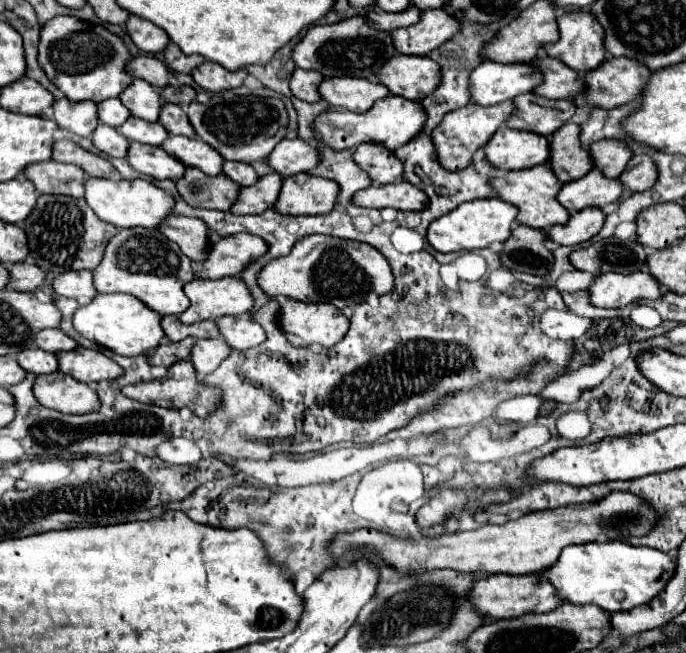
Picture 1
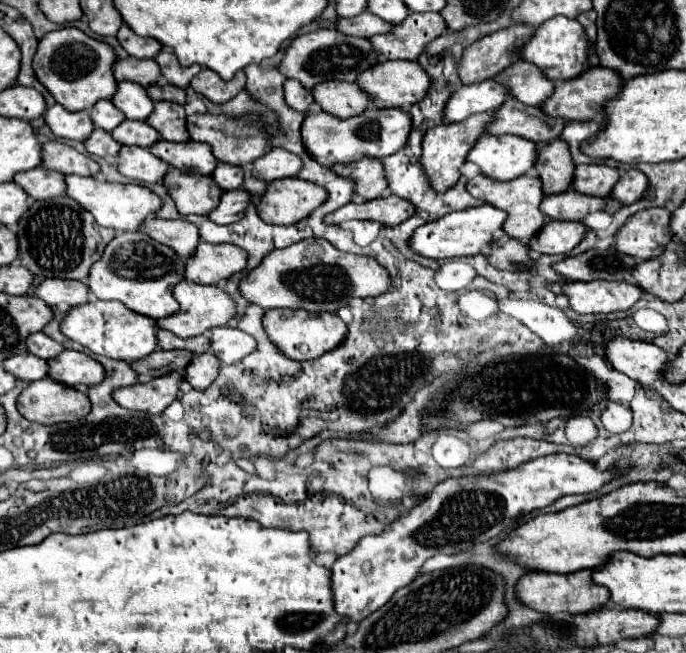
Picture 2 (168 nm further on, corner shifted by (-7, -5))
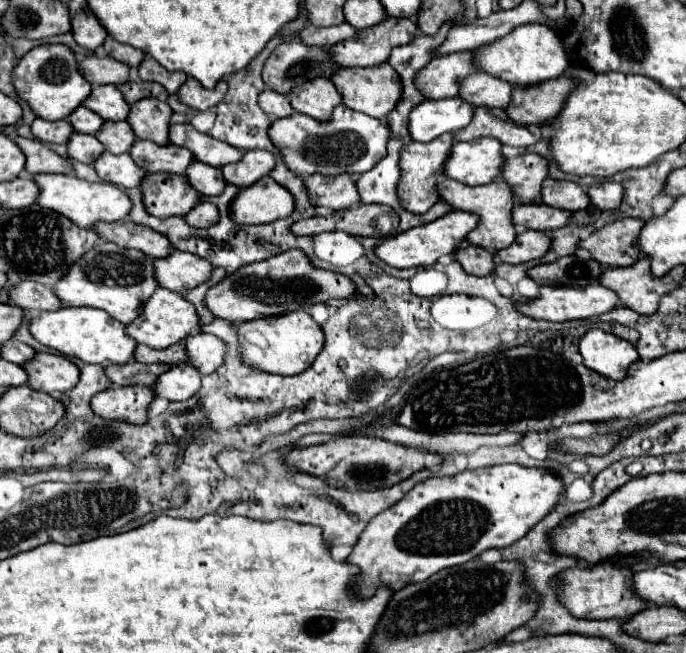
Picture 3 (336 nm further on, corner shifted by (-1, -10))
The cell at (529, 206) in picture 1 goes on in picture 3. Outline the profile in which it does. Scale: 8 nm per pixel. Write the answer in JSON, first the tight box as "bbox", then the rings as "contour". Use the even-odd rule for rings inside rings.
{"bbox":[437,177,515,251],"contour":[[[439,177],[437,179],[437,193],[451,207],[455,207],[459,211],[473,213],[473,215],[477,215],[481,219],[477,223],[477,227],[473,231],[469,231],[469,235],[467,235],[467,241],[471,245],[485,247],[487,251],[499,251],[499,249],[509,247],[513,243],[513,239],[515,239],[515,227],[509,221],[509,211],[513,209],[515,203],[513,203],[513,195],[509,195],[509,187],[505,187],[505,181],[501,181],[499,177],[493,179],[491,183],[477,185],[477,187],[453,181],[449,177]]]}

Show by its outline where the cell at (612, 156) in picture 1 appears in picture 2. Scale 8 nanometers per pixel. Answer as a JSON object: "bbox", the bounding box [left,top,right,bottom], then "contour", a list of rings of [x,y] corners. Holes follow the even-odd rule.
{"bbox":[573,164,619,198],"contour":[[[581,164],[575,168],[573,188],[583,194],[607,198],[615,182],[619,182],[617,168],[611,168],[607,164]]]}

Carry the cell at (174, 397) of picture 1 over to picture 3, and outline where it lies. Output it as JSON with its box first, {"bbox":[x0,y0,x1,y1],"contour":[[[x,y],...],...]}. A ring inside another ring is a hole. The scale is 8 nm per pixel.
{"bbox":[91,387,153,425],"contour":[[[117,387],[95,393],[91,409],[107,421],[127,421],[141,425],[147,421],[147,407],[153,401],[149,387]]]}

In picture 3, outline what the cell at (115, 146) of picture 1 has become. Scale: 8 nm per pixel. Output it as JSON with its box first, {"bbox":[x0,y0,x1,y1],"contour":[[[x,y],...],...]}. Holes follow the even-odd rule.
{"bbox":[67,133,105,163],"contour":[[[73,133],[67,141],[67,153],[71,159],[81,161],[81,163],[93,163],[97,155],[105,151],[101,143],[97,141],[95,135],[85,135],[85,133]]]}

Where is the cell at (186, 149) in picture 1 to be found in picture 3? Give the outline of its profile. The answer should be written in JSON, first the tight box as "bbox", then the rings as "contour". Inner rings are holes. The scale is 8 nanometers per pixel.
{"bbox":[129,139,193,173],"contour":[[[137,139],[131,145],[129,155],[147,173],[157,173],[157,171],[185,173],[185,167],[193,161],[189,151],[185,151],[183,147],[177,147],[171,143],[169,145],[157,145],[149,139]]]}

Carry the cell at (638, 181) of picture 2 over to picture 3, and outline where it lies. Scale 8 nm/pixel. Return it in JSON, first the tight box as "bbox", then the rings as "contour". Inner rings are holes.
{"bbox":[585,183,621,211],"contour":[[[599,183],[599,185],[591,185],[585,191],[591,199],[591,205],[601,209],[601,211],[615,211],[621,205],[621,185],[619,183]]]}

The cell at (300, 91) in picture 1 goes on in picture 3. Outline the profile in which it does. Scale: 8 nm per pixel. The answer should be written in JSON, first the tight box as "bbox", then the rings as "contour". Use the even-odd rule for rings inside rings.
{"bbox":[259,89,293,119],"contour":[[[265,89],[265,91],[259,93],[259,107],[261,107],[269,117],[273,115],[273,117],[277,117],[277,119],[287,117],[287,115],[293,113],[293,107],[291,107],[289,99],[287,99],[285,95],[275,93],[275,91],[269,91],[269,89]]]}

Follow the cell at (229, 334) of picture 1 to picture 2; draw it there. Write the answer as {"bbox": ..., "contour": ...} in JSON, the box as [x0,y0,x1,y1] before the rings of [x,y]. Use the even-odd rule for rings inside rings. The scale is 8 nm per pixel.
{"bbox":[209,326,257,364],"contour":[[[231,326],[209,330],[209,338],[211,338],[213,352],[223,364],[235,364],[257,348],[257,340],[251,334]]]}

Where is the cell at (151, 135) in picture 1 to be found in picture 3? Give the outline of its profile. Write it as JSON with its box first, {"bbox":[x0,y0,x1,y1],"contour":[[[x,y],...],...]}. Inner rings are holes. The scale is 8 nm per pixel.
{"bbox":[95,121,135,155],"contour":[[[105,121],[99,127],[99,131],[95,133],[95,137],[113,155],[127,153],[129,147],[135,141],[135,135],[133,135],[133,131],[131,131],[131,127],[129,127],[127,121]]]}

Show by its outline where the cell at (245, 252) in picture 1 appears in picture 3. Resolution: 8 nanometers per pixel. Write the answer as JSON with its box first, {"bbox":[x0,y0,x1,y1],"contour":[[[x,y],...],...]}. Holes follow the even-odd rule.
{"bbox":[153,253,209,295],"contour":[[[171,253],[169,257],[155,259],[153,271],[159,287],[181,295],[209,279],[209,263],[189,253]]]}

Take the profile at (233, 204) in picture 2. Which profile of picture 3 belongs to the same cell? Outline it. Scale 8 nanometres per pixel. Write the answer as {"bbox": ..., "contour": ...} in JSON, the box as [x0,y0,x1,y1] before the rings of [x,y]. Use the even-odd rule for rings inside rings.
{"bbox":[183,201,217,227],"contour":[[[201,201],[183,219],[191,227],[209,227],[209,225],[217,223],[217,207],[209,201]]]}

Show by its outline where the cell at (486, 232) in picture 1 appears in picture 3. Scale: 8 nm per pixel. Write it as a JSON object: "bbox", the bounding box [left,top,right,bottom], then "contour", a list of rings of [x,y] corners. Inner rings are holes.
{"bbox":[375,211,477,269],"contour":[[[451,211],[431,223],[413,227],[405,233],[397,233],[393,237],[387,237],[375,245],[375,255],[385,261],[389,267],[405,269],[405,267],[427,267],[437,263],[439,257],[451,255],[457,249],[457,243],[465,241],[465,235],[471,231],[471,227],[477,225],[477,217],[469,215],[465,211]]]}

